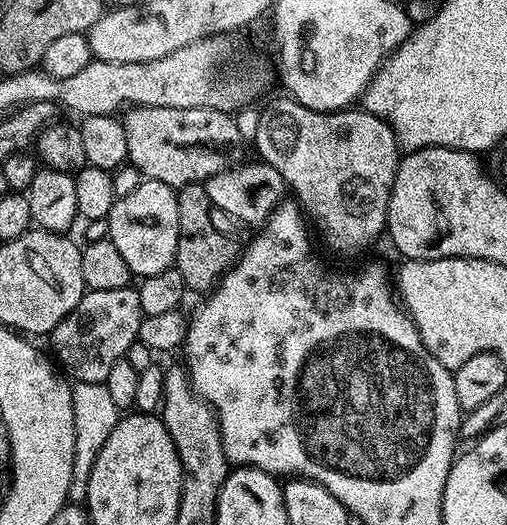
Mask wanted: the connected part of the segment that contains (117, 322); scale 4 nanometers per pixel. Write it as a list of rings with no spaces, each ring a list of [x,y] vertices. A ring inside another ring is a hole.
[[[135,287],[85,291],[78,306],[74,306],[74,310],[70,310],[70,314],[66,314],[66,318],[62,318],[62,322],[58,322],[58,326],[51,332],[53,352],[51,355],[55,363],[75,383],[103,384],[106,378],[110,378],[110,370],[114,367],[114,362],[127,357],[130,346],[139,334],[141,317]]]

